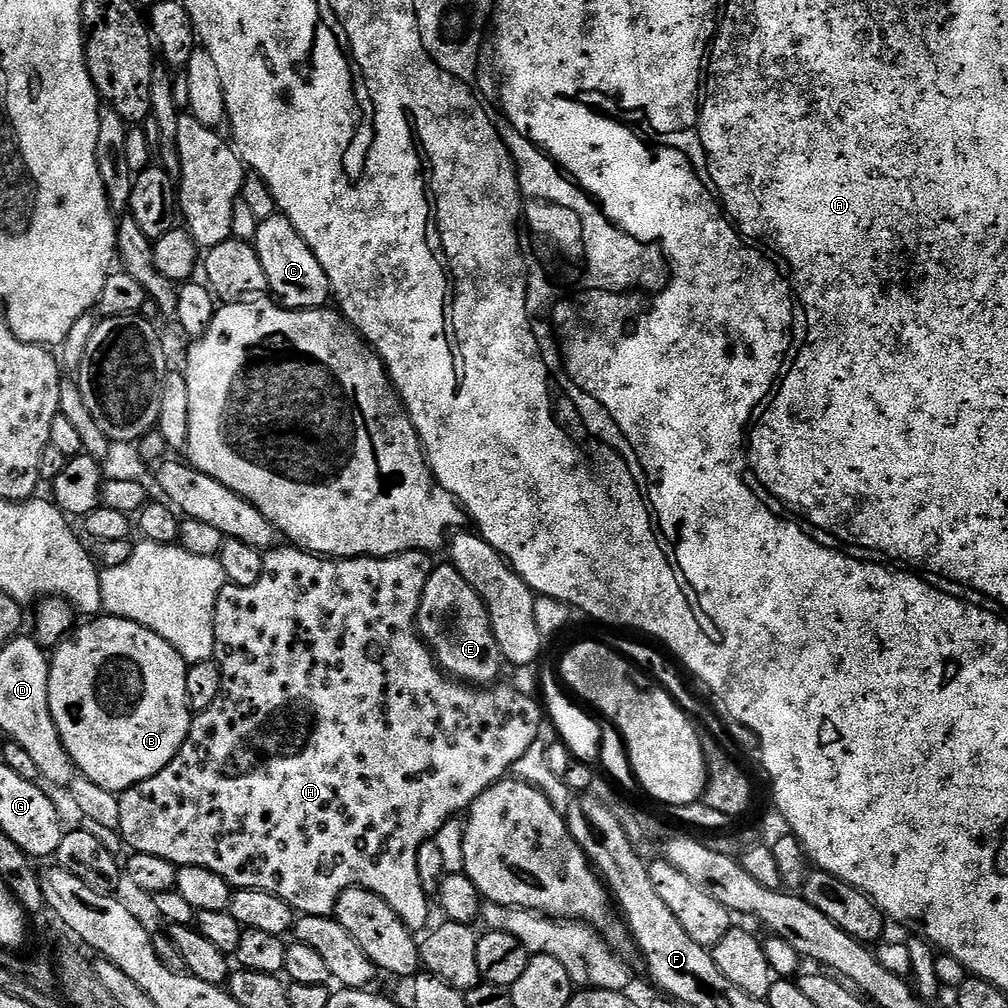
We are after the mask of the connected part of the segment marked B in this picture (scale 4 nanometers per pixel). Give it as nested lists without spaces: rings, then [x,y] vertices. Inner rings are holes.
[[[104,614],[99,618],[89,619],[84,622],[80,629],[78,628],[69,631],[68,635],[56,645],[50,656],[48,665],[50,670],[50,682],[48,683],[50,714],[58,726],[58,734],[62,738],[73,764],[76,765],[77,773],[88,778],[90,782],[94,782],[95,786],[100,786],[102,790],[119,794],[146,778],[154,778],[154,774],[158,774],[158,770],[166,767],[186,742],[188,731],[194,719],[194,713],[188,703],[188,695],[186,694],[186,674],[190,666],[182,658],[182,654],[178,654],[178,650],[174,650],[174,646],[170,646],[170,642],[166,642],[166,638],[154,634],[138,622],[130,622],[117,616]]]

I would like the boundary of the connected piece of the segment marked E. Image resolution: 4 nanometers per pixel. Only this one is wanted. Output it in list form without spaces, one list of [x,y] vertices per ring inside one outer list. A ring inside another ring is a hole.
[[[444,562],[441,568],[440,565],[433,567],[416,615],[416,627],[424,643],[431,648],[432,655],[436,657],[437,665],[443,668],[449,676],[472,686],[491,686],[501,679],[500,647],[494,638],[494,630],[486,606],[482,598],[472,589],[470,582],[466,582],[466,578],[458,574],[458,570],[452,567],[451,563]]]

